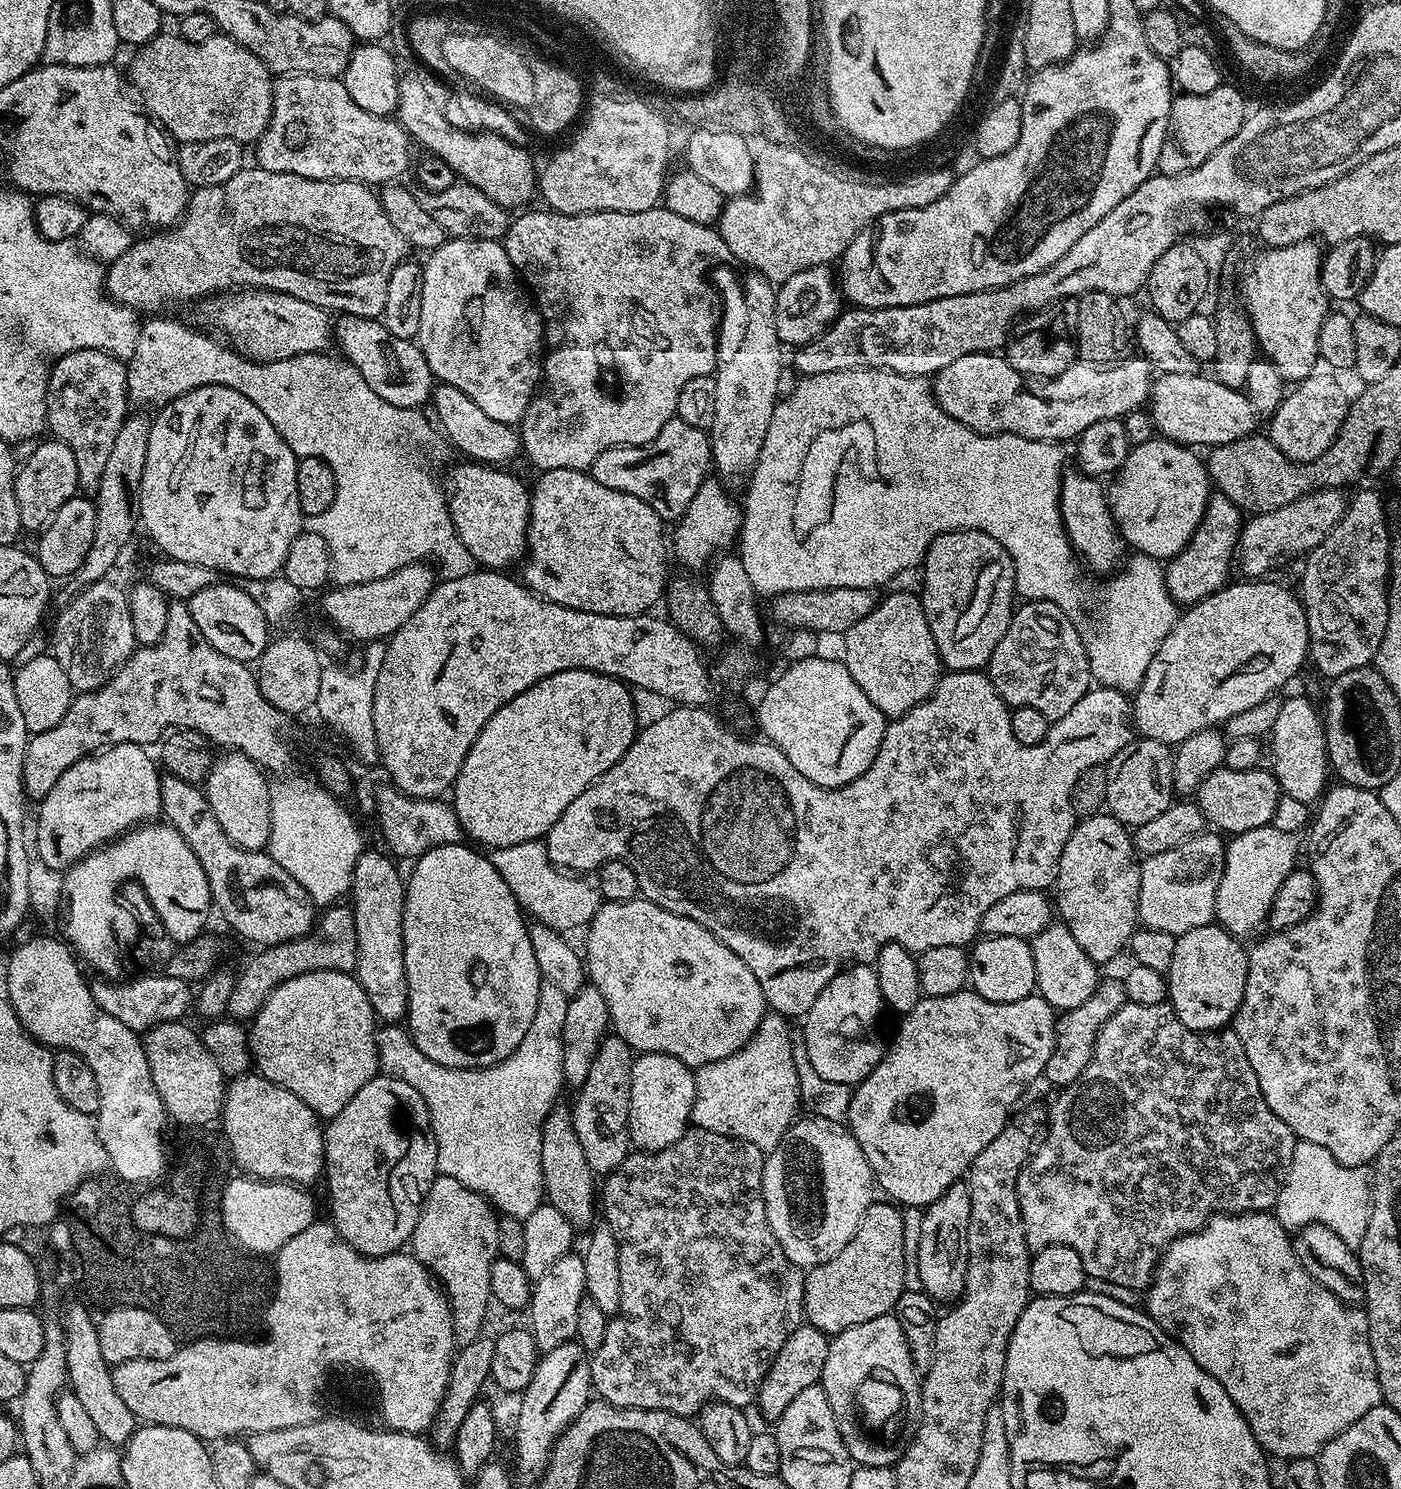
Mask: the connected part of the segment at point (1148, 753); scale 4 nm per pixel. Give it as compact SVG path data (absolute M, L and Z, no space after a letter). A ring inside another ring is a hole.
M1134 738L1112 760L1107 761L1108 777L1106 778L1106 808L1110 815L1119 823L1131 826L1133 829L1158 818L1174 803L1174 789L1172 786L1172 757L1173 749L1157 740Z

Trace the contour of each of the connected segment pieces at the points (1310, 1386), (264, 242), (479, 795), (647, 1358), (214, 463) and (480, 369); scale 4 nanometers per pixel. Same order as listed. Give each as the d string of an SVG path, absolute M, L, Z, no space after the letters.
M1268 1212L1213 1215L1197 1232L1187 1232L1185 1236L1178 1237L1165 1247L1164 1255L1154 1269L1152 1283L1146 1289L1146 1295L1148 1316L1163 1332L1175 1338L1190 1354L1190 1358L1194 1358L1194 1362L1202 1366L1202 1370L1206 1370L1224 1387L1226 1394L1230 1394L1234 1406L1238 1406L1238 1410L1246 1418L1256 1441L1269 1457L1281 1456L1281 1461L1284 1462L1307 1456L1319 1457L1322 1449L1335 1436L1342 1434L1342 1430L1354 1426L1354 1422L1358 1422L1362 1414L1370 1414L1370 1410L1374 1410L1382 1402L1374 1354L1370 1350L1367 1311L1360 1306L1346 1306L1343 1300L1330 1294L1326 1286L1322 1286L1309 1272L1304 1271L1302 1262L1298 1262L1292 1249L1289 1229L1283 1228L1276 1221L1275 1215Z
M245 166L234 178L226 178L226 182L197 188L188 197L188 207L184 215L175 224L153 231L152 236L133 239L126 254L107 265L104 273L104 291L115 304L125 304L137 314L160 314L171 300L189 300L195 302L205 296L219 294L225 290L243 290L245 288L265 288L282 294L290 294L294 298L302 298L302 302L314 302L314 306L327 308L336 314L345 316L361 316L371 320L383 317L386 302L386 286L390 282L390 274L400 264L405 263L410 245L398 230L394 230L390 218L386 218L386 210L382 210L379 195L369 185L357 180L311 180L298 174L282 174L274 170Z
M571 668L538 681L500 707L470 746L464 770L454 785L456 819L460 821L463 835L469 841L477 840L472 841L477 845L485 844L480 846L488 850L547 837L554 822L562 818L566 806L582 790L592 787L610 766L617 764L635 742L638 723L631 694L629 685L622 680L600 672L587 672L585 668Z
M695 1126L689 1127L678 1142L666 1150L657 1152L633 1151L614 1171L602 1180L602 1216L612 1228L618 1246L619 1281L621 1282L621 1304L619 1312L608 1322L606 1338L602 1346L590 1356L592 1392L599 1399L620 1408L672 1411L676 1416L695 1417L709 1402L729 1404L741 1410L755 1401L760 1383L768 1371L768 1365L782 1350L782 1342L804 1320L804 1277L774 1238L768 1215L764 1209L762 1174L766 1156L758 1146L750 1142L733 1140L730 1136L707 1132Z
M198 386L174 398L157 412L160 413L155 413L150 430L150 446L146 446L146 470L142 470L138 501L138 520L142 528L148 531L149 538L164 551L161 553L165 557L182 562L198 562L202 566L210 566L228 578L241 576L241 581L247 582L277 575L283 569L286 554L290 550L290 542L294 542L294 538L302 531L302 513L296 477L298 457L292 453L290 446L286 446L282 434L278 434L270 418L266 418L266 414L262 414L262 410L258 410L258 406L254 406L254 402L246 398L246 394L230 390L230 386Z
M448 238L445 239L441 248L433 248L425 260L428 261L423 261L422 264L424 269L424 277L422 278L422 322L420 323L418 343L420 349L424 352L424 357L430 366L433 377L441 384L458 386L458 390L462 390L462 394L474 398L474 402L478 402L478 407L481 410L486 410L486 414L490 414L490 418L498 418L498 422L503 424L519 425L526 414L528 403L531 402L542 380L542 357L546 351L544 321L541 320L540 309L536 307L531 295L526 291L525 285L516 271L516 267L510 262L503 243L498 240Z

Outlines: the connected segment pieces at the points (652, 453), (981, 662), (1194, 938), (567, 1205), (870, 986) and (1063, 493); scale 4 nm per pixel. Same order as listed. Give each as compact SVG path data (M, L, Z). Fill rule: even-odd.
M673 418L662 426L662 430L658 430L658 438L650 442L629 448L602 450L602 454L594 458L590 474L610 490L634 494L634 498L643 502L645 509L652 511L653 508L661 516L661 521L675 522L680 519L686 506L690 506L690 498L698 494L700 485L709 475L711 462L709 433Z
M964 528L960 532L947 532L934 538L922 561L923 568L922 603L930 626L930 634L934 634L934 642L938 646L941 665L950 672L987 669L988 660L994 654L998 642L1002 642L1002 634L1006 634L1008 624L1012 621L1014 611L1012 596L1015 597L1017 591L1016 571L1010 554L1001 544L994 542L990 534Z
M1219 923L1198 926L1176 937L1174 959L1166 973L1167 1003L1178 1014L1182 1026L1191 1032L1215 1032L1227 1029L1242 1006L1248 973L1248 952L1241 941Z
M564 1102L557 1103L556 1107L550 1110L544 1123L542 1130L542 1178L544 1179L544 1194L547 1203L552 1204L554 1210L558 1210L558 1214L562 1214L562 1218L566 1218L573 1229L580 1230L584 1227L587 1229L597 1219L595 1216L598 1216L598 1184L597 1181L596 1184L592 1181L595 1180L594 1173L590 1170L586 1156L582 1154L582 1146L578 1146L578 1136L574 1134L572 1129L571 1107Z
M866 964L845 967L830 981L814 998L814 1006L810 1006L807 1016L802 1023L805 1028L806 1052L810 1063L818 1074L827 1081L855 1086L868 1075L871 1068L884 1057L885 1041L880 1041L880 1011L885 1011L884 995L880 992L875 967ZM824 1016L836 1016L832 1024L832 1032L828 1032L828 1020Z
M1076 470L1065 471L1060 477L1060 513L1073 549L1087 567L1089 564L1094 571L1103 574L1115 573L1121 567L1126 545L1108 509L1105 485L1097 477L1085 476Z

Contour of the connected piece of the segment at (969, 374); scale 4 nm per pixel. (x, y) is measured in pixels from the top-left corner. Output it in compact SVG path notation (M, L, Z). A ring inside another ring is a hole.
M975 352L940 369L931 381L932 394L950 418L983 436L1014 434L1031 440L1072 442L1094 422L1118 420L1147 405L1154 369L1143 356L1130 356L1107 366L1074 362L1062 374L1041 378L1014 370L996 352Z

